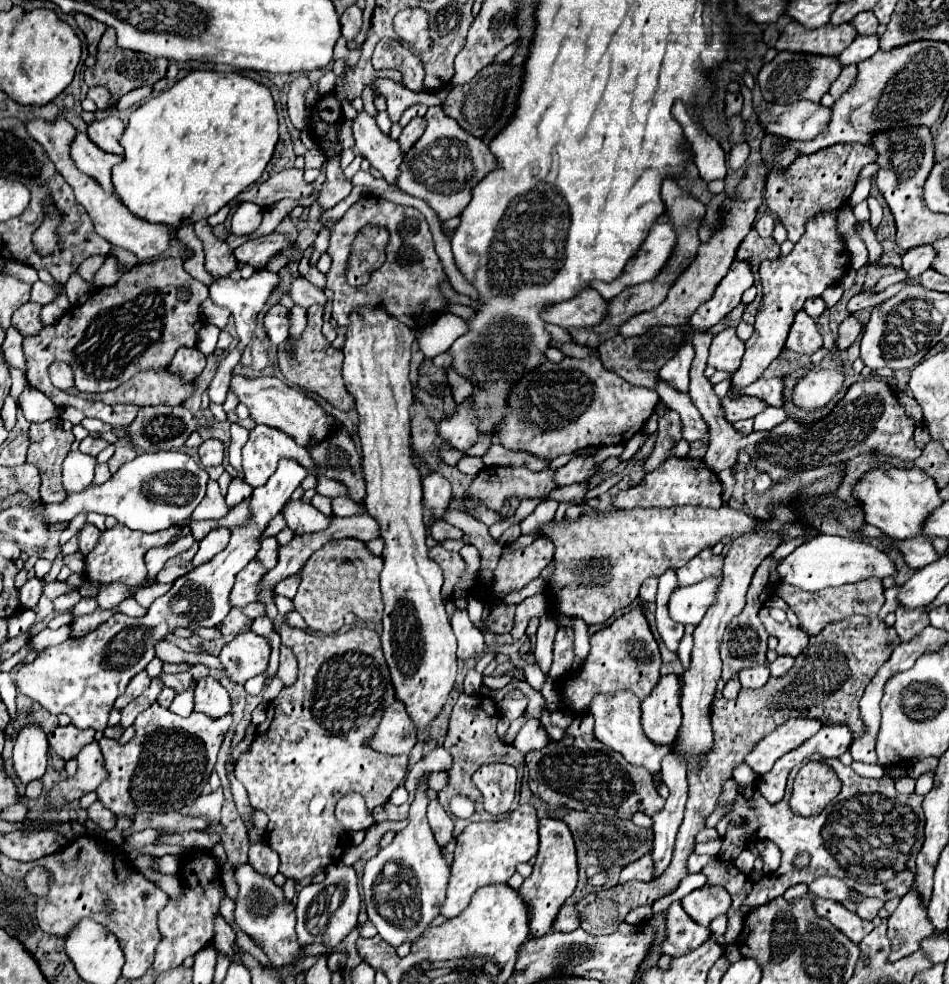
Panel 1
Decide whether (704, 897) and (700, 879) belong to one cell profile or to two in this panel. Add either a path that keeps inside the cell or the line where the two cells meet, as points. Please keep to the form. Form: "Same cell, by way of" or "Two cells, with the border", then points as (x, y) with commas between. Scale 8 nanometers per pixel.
Two cells, with the border (681, 901), (687, 894), (689, 894), (689, 892), (692, 892), (693, 890), (708, 885)

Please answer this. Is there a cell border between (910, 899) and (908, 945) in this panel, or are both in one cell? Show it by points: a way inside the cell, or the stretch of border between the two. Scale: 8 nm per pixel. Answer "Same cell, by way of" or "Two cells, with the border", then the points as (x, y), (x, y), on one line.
Same cell, by way of (912, 922)

